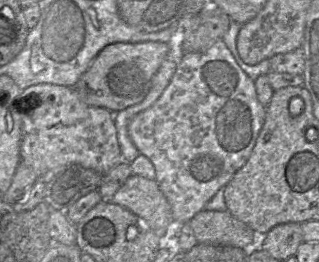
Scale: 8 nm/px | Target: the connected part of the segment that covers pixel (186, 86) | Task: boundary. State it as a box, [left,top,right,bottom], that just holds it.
[127,39,266,229]

